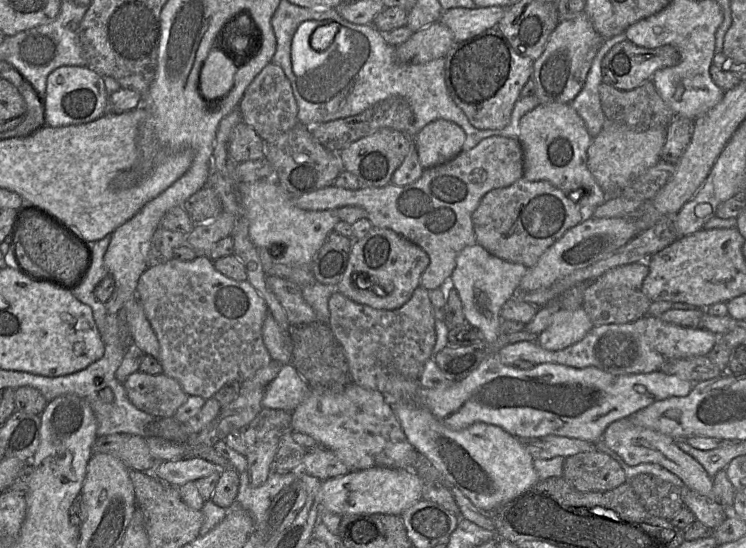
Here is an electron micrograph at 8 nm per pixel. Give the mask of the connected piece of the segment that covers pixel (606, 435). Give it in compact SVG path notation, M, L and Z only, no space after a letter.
M627 417L611 423L604 431L601 440L628 465L659 464L677 475L685 483L686 489L714 498L713 479L699 462L678 448L676 440L672 437L652 429L637 426Z

